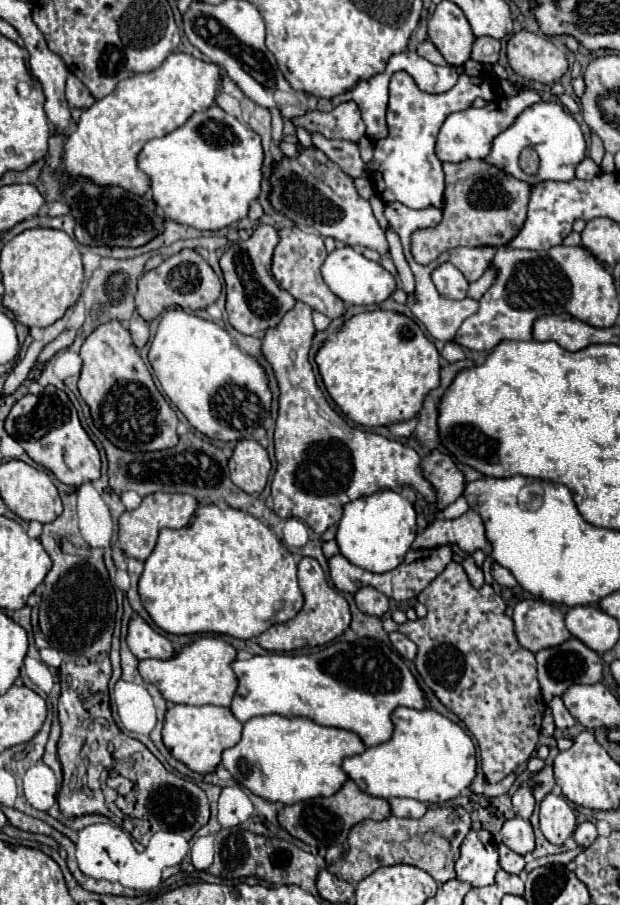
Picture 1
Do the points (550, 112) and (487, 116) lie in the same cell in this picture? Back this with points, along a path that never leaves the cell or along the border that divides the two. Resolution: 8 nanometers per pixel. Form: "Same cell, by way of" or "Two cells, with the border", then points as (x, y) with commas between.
Two cells, with the border (484, 160), (491, 151), (492, 139), (495, 139), (496, 135), (502, 133), (504, 129), (511, 127), (514, 119), (526, 107), (541, 103), (543, 98)

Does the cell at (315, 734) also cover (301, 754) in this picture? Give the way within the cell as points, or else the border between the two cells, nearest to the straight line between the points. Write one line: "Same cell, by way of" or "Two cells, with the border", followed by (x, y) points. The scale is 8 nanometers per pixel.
Same cell, by way of (306, 739)

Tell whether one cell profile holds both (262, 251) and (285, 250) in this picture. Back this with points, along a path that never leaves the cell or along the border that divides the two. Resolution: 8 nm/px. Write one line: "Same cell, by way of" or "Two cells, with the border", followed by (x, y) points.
Two cells, with the border (277, 227), (278, 244), (274, 247), (274, 254), (272, 255), (271, 272), (274, 279), (280, 284), (280, 287), (288, 291), (297, 301)

